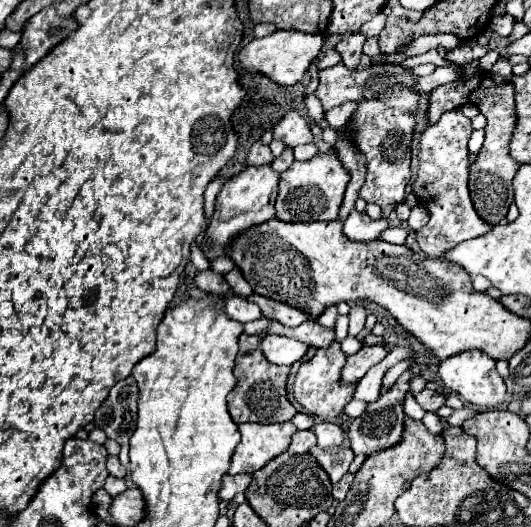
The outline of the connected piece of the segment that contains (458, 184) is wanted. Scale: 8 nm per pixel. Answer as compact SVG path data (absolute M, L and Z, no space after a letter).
M460 108L444 112L438 124L426 128L420 136L418 144L418 176L412 184L416 196L420 196L420 204L426 208L430 220L416 232L416 242L422 252L430 258L444 256L456 244L484 236L490 232L490 224L484 222L470 200L468 192L468 140L472 134L470 120L462 114Z

